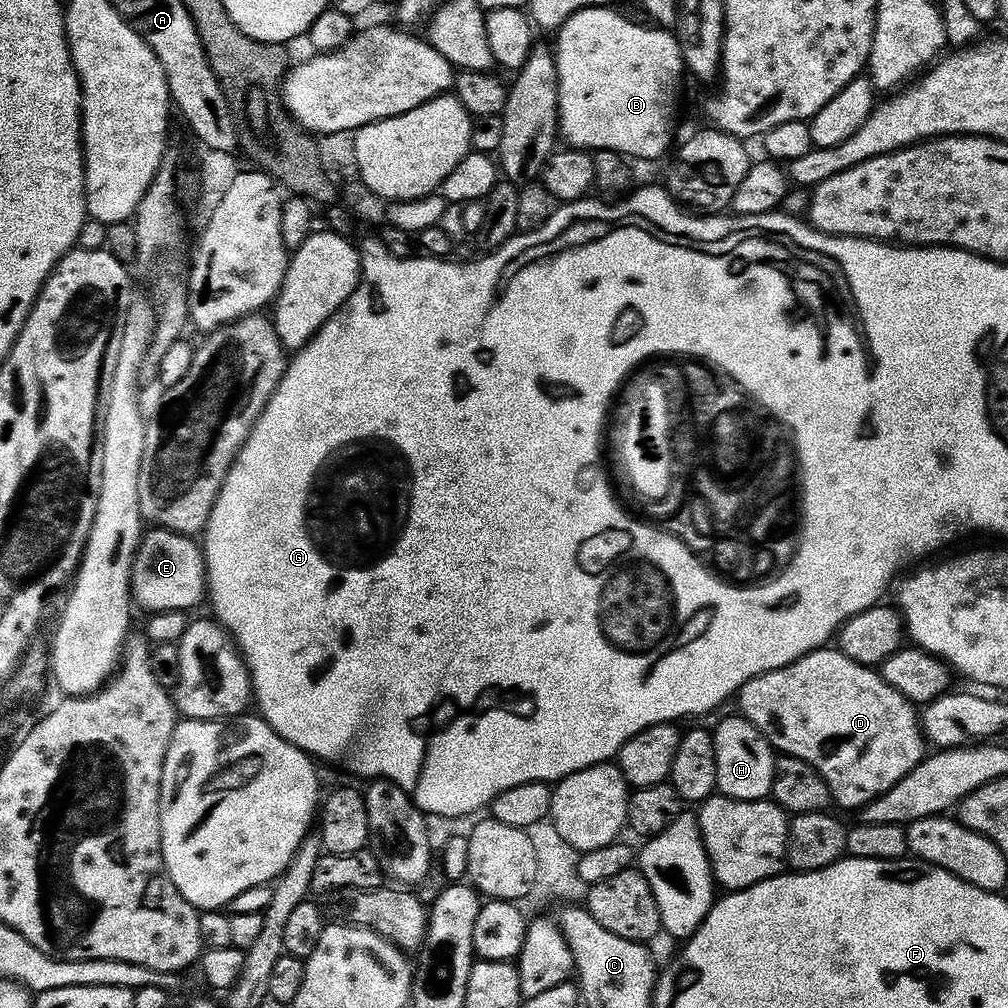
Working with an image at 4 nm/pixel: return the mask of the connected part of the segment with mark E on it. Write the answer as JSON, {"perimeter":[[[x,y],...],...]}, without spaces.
{"perimeter":[[[149,527],[141,535],[136,558],[132,562],[130,600],[135,607],[137,604],[145,608],[148,614],[175,608],[189,610],[200,603],[203,605],[206,600],[206,577],[201,545],[193,537],[181,536],[169,528]]]}

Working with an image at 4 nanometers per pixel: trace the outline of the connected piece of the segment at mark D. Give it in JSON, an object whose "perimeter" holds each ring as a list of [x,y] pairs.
{"perimeter":[[[836,646],[816,648],[813,652],[800,656],[786,666],[764,672],[762,675],[753,678],[753,680],[746,681],[740,687],[738,705],[744,719],[752,723],[768,739],[769,744],[772,745],[777,753],[793,756],[794,758],[802,758],[810,766],[814,766],[816,773],[824,779],[826,786],[832,792],[833,801],[837,805],[840,803],[844,808],[853,808],[853,810],[863,808],[871,800],[878,798],[886,790],[890,790],[890,786],[894,786],[894,782],[898,782],[910,770],[914,770],[914,766],[924,759],[926,755],[926,737],[921,717],[918,715],[917,705],[913,704],[911,700],[908,700],[902,694],[898,694],[898,690],[894,690],[894,686],[890,686],[890,682],[883,680],[875,667],[854,662],[854,658],[846,658],[846,654],[842,654],[839,647]]]}

